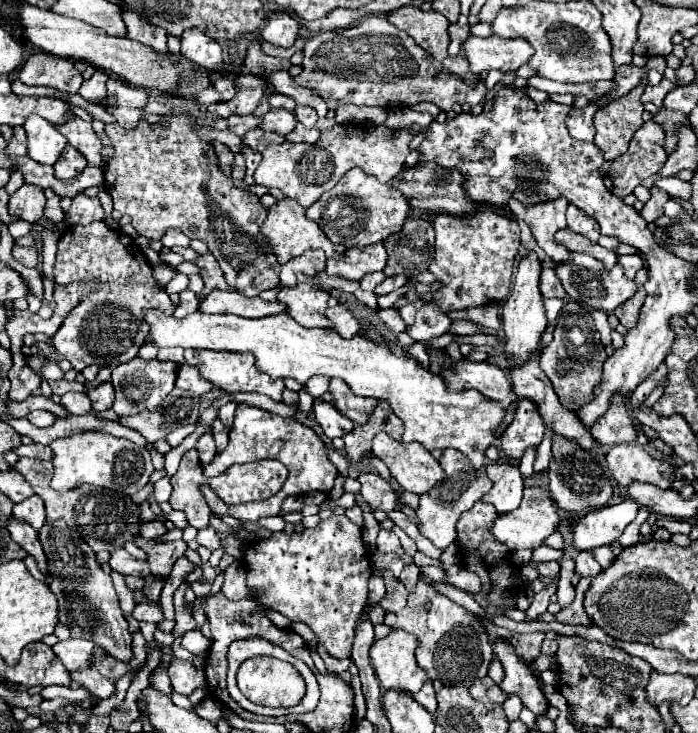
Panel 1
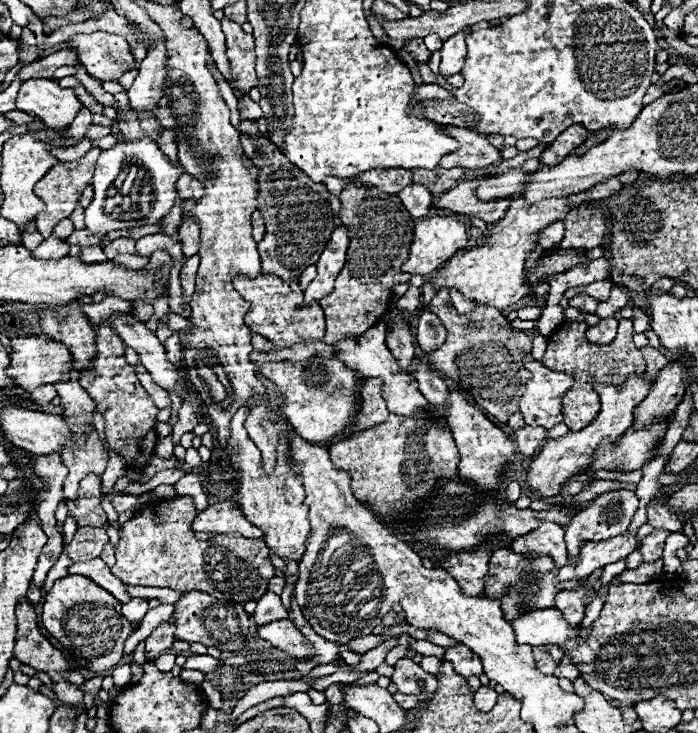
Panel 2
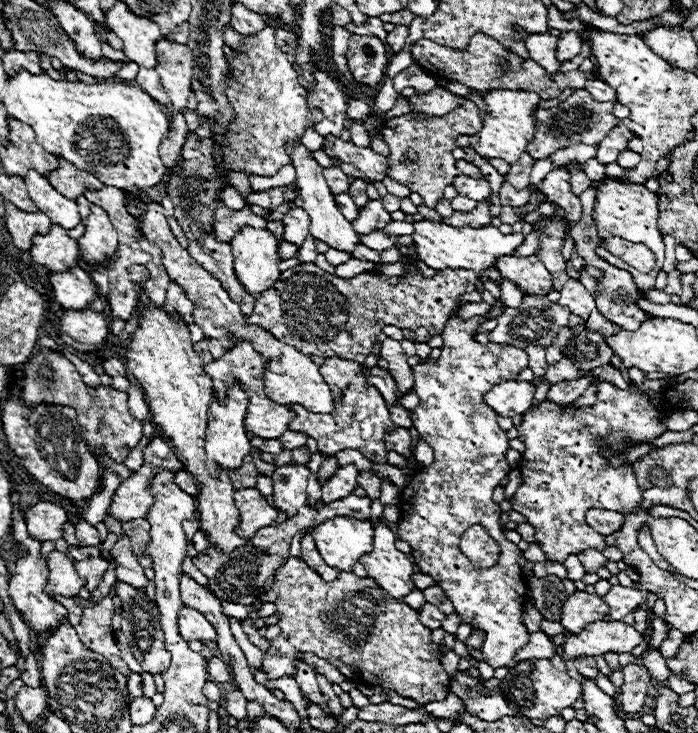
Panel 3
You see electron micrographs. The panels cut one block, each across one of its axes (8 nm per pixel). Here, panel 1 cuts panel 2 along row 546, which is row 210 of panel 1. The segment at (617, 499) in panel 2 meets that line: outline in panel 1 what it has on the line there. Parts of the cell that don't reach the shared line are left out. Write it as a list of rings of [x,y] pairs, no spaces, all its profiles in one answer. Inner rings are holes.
[[[568,206],[566,220],[568,220],[570,230],[590,238],[592,242],[598,242],[600,230],[598,230],[598,222],[594,222],[594,218],[586,218],[586,214],[582,214],[580,210],[574,210],[574,206]]]

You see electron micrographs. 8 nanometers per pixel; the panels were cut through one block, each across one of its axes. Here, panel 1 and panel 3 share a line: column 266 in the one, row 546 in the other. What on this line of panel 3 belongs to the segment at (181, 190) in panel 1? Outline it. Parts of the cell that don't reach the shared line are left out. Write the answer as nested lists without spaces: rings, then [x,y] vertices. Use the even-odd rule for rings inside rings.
[[[348,494],[344,500],[324,504],[320,512],[314,512],[310,506],[302,506],[302,510],[294,518],[288,518],[286,522],[278,524],[276,528],[266,526],[266,530],[258,530],[258,534],[254,534],[254,538],[250,538],[250,544],[240,546],[232,554],[222,554],[218,548],[210,546],[208,554],[200,554],[198,558],[194,558],[194,564],[208,578],[208,582],[210,582],[208,590],[214,592],[216,598],[248,606],[250,602],[256,600],[258,590],[262,590],[264,580],[288,560],[290,540],[298,530],[308,528],[308,526],[318,524],[318,522],[324,522],[330,516],[354,514],[354,518],[370,518],[370,506],[372,506],[372,500],[368,496],[358,496],[358,494]]]

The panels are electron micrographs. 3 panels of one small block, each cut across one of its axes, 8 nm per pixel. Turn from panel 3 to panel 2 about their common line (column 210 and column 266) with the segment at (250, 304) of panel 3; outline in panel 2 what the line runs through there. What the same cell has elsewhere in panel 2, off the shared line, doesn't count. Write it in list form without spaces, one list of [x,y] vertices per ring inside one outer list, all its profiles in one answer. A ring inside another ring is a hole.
[[[242,120],[240,132],[250,134],[254,146],[258,148],[258,154],[264,158],[264,168],[260,168],[258,176],[258,210],[264,214],[266,222],[266,236],[262,242],[258,242],[262,272],[274,274],[286,282],[298,280],[306,266],[318,262],[322,254],[320,250],[328,244],[330,234],[336,226],[334,210],[328,202],[328,190],[324,184],[316,184],[310,178],[306,178],[306,174],[302,174],[302,170],[298,170],[294,164],[290,164],[278,148],[270,146],[266,138],[258,136],[254,120]]]

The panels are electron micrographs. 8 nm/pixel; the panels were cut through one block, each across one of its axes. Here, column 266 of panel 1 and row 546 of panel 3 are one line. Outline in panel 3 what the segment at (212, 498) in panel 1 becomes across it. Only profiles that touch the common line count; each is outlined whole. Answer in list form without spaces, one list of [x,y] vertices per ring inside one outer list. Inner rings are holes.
[[[496,300],[484,316],[472,316],[470,320],[450,318],[442,332],[444,348],[440,358],[412,366],[414,392],[420,404],[410,418],[420,436],[432,446],[434,462],[416,472],[412,482],[402,490],[402,518],[398,522],[398,538],[412,546],[412,558],[418,570],[434,576],[436,584],[444,588],[456,612],[462,616],[462,622],[486,632],[480,650],[484,660],[494,668],[514,668],[514,652],[528,642],[528,632],[522,622],[526,584],[522,582],[522,568],[518,564],[522,552],[506,540],[504,528],[498,524],[502,514],[500,506],[492,500],[494,488],[510,472],[504,456],[508,438],[496,422],[498,414],[484,402],[486,392],[504,380],[516,378],[528,366],[528,356],[516,346],[484,346],[474,340],[478,326],[490,318],[498,318],[504,310],[502,300]],[[474,524],[486,528],[500,546],[496,570],[474,566],[458,550],[462,534]]]

